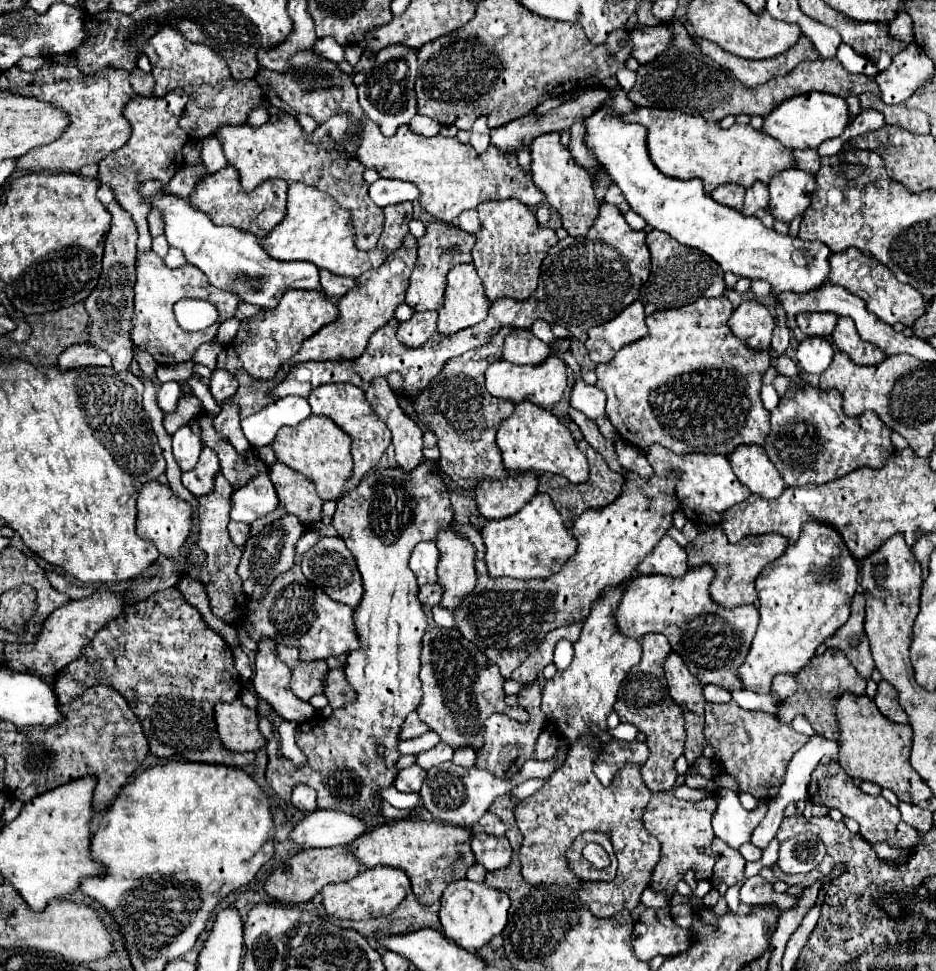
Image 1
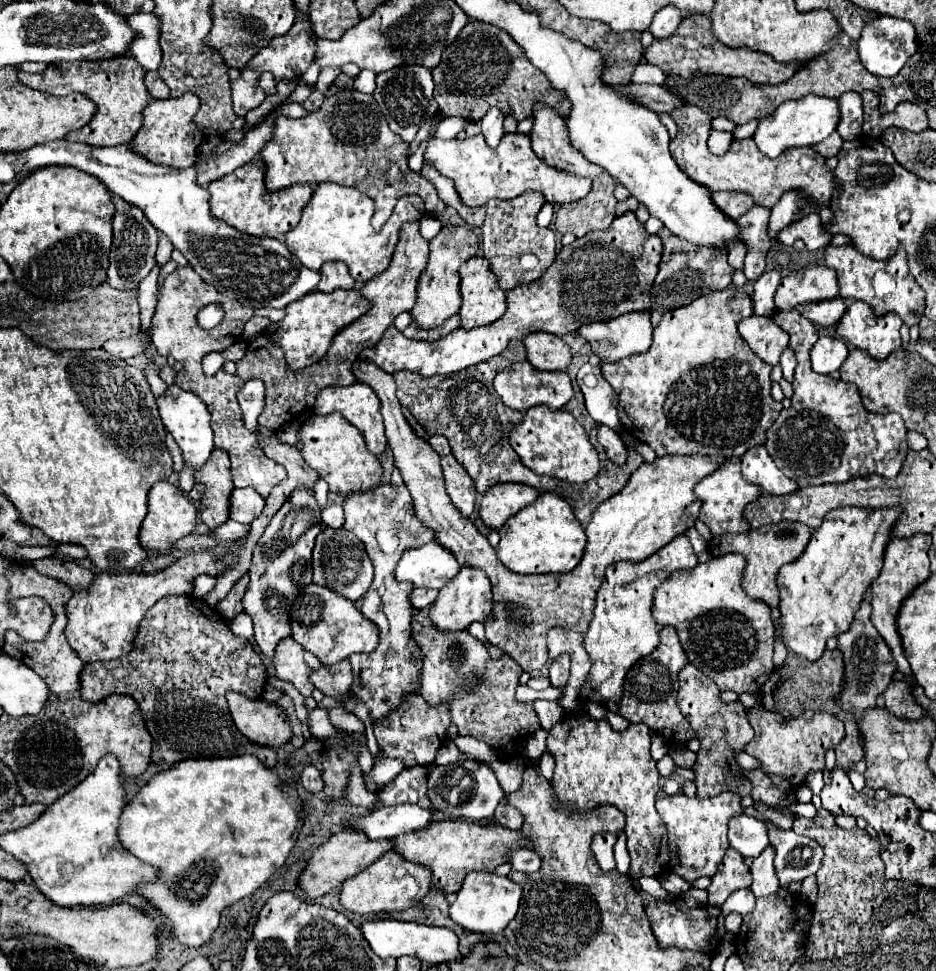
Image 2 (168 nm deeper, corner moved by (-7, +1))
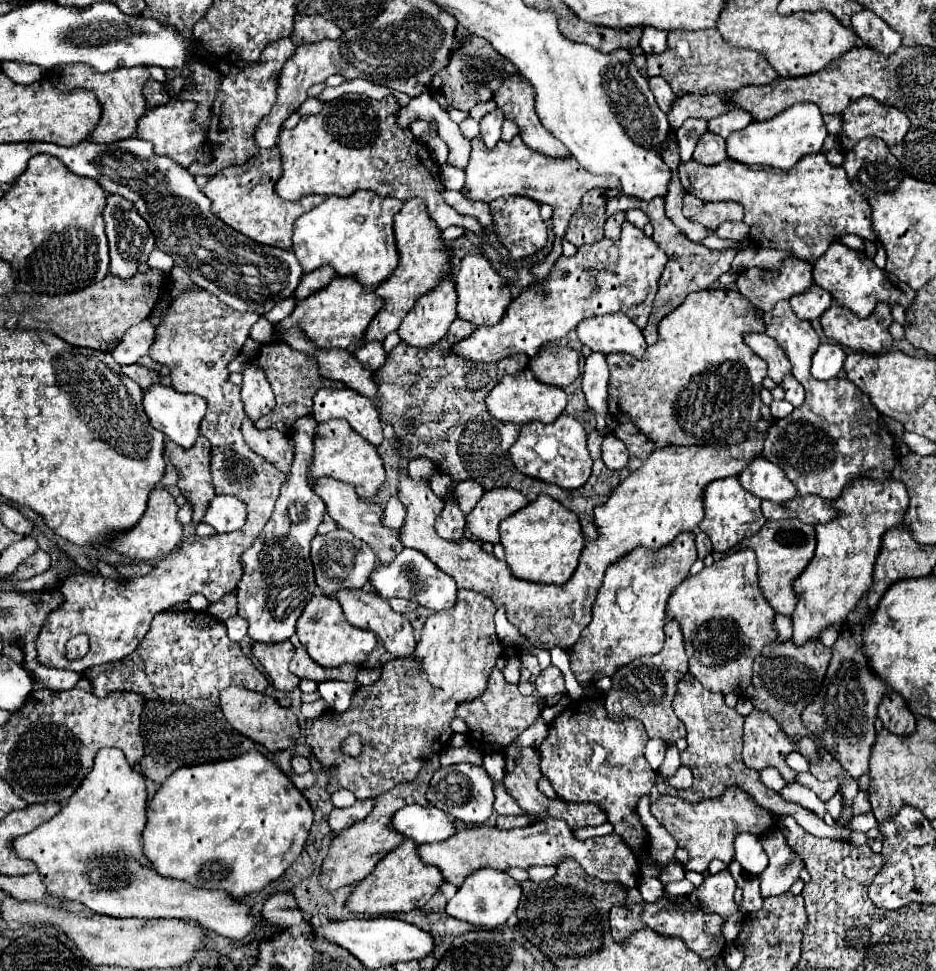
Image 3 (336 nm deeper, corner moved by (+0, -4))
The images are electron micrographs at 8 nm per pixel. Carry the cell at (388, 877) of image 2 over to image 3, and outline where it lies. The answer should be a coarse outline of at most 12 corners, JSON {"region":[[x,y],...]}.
{"region":[[404,839],[352,891],[366,917],[424,907],[444,877]]}

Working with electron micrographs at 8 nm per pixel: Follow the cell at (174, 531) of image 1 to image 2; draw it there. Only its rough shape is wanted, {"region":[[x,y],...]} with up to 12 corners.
{"region":[[177,486],[149,490],[139,540],[165,552],[193,532],[197,510]]}

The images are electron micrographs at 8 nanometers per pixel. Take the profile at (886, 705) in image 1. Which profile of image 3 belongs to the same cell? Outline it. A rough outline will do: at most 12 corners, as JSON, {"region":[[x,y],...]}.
{"region":[[888,691],[878,705],[884,729],[910,735],[916,717],[898,693]]}

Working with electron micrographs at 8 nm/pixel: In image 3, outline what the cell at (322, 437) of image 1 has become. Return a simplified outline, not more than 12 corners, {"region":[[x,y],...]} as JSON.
{"region":[[342,419],[316,427],[310,485],[352,483],[362,499],[386,483],[378,449]]}

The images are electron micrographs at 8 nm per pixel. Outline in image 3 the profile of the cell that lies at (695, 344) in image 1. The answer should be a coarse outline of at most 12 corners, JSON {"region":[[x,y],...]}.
{"region":[[690,293],[642,359],[608,411],[656,447],[734,445],[774,417],[762,311]]}

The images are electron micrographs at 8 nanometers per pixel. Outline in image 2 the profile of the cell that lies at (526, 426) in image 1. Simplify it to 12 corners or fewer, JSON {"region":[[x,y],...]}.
{"region":[[533,406],[509,444],[535,474],[589,482],[599,458],[565,410]]}

